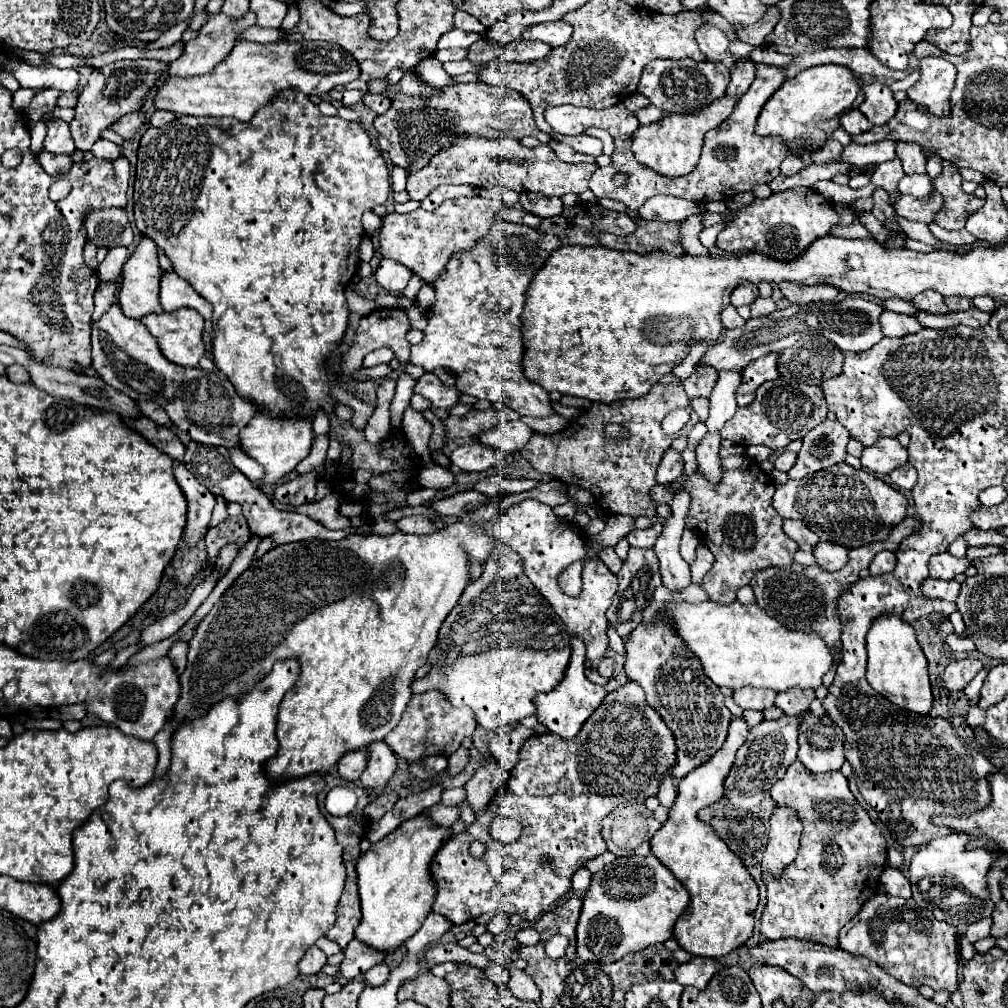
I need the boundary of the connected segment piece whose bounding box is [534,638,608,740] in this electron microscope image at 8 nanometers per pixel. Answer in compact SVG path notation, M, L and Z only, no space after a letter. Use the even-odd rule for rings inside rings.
M572 638L570 644L572 644L572 656L570 656L570 662L568 662L568 672L564 672L564 680L552 692L534 696L538 722L546 730L550 730L552 734L558 734L560 738L566 738L566 740L574 738L580 732L580 728L586 722L586 718L590 718L590 714L600 706L600 702L604 700L604 696L608 694L602 686L592 684L584 676L584 670L586 670L584 662L582 662L582 656L586 654L584 642L580 638Z

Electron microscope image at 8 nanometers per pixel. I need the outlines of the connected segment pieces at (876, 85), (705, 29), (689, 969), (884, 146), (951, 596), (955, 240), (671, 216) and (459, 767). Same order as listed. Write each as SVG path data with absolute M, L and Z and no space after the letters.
M872 82L872 84L862 84L862 92L864 92L866 98L858 106L858 110L874 126L886 124L894 116L896 108L898 108L898 104L896 104L896 100L892 96L892 90L884 82Z
M704 24L704 26L700 26L700 28L696 30L694 38L696 38L698 48L700 48L708 58L726 64L728 68L738 60L738 58L734 58L734 56L728 56L728 44L730 44L730 42L728 42L726 34L724 34L718 26L714 26L714 24Z
M692 958L686 964L680 964L676 970L676 982L680 982L682 986L694 986L698 990L704 990L708 986L708 982L712 980L712 976L722 968L720 962L712 960L712 958Z
M886 140L880 144L848 144L842 152L844 162L854 164L854 166L868 166L868 164L882 164L884 160L892 160L896 156L894 152L894 142Z
M928 578L922 584L922 592L928 598L942 598L942 600L950 600L954 602L960 594L960 584L956 580L936 580L936 578Z
M932 222L932 224L928 224L928 230L932 232L932 236L934 236L936 240L940 240L940 242L944 242L944 244L950 244L950 246L974 245L979 242L970 232L966 232L964 228L950 232L950 230L940 228L936 222Z
M652 196L636 210L638 218L658 220L658 222L680 222L686 216L698 212L702 212L700 204L674 196Z
M462 746L462 748L458 748L454 754L450 754L448 756L448 774L450 776L458 776L464 768L466 768L466 764L468 764L468 760L470 760L470 754L468 754L468 750Z

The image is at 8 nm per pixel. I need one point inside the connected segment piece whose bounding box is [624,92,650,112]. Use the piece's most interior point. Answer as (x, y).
(635, 101)

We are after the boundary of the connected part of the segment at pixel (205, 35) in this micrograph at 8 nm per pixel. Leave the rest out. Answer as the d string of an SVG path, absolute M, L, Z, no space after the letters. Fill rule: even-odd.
M222 12L212 14L210 20L198 30L200 36L198 36L196 40L192 40L192 42L186 42L186 46L184 46L184 54L182 54L178 60L174 60L174 62L170 64L170 68L168 68L168 76L188 78L188 76L196 76L196 74L208 74L208 72L212 72L212 68L232 52L238 34L240 34L244 28L252 26L254 20L256 20L256 16L254 16L252 12L248 12L248 14L244 16L244 20L232 20L232 18L228 18L226 14L222 14Z

